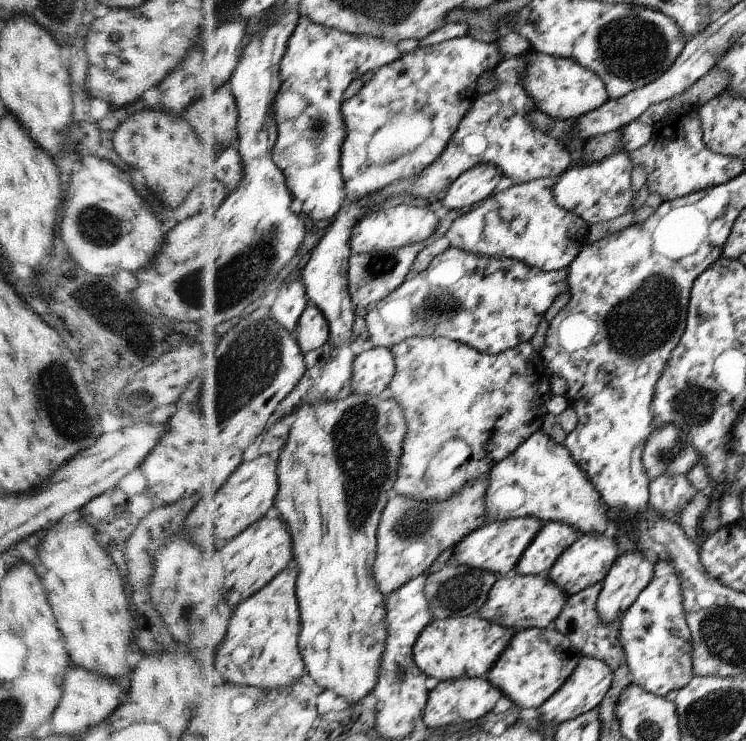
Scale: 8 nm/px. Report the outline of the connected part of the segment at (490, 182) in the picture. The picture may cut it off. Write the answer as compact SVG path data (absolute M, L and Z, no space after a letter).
M480 164L470 168L459 177L448 189L443 200L450 211L468 211L483 203L505 184L504 173L494 164Z

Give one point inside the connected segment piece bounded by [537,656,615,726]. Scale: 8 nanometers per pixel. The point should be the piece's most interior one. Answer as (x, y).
(585, 690)

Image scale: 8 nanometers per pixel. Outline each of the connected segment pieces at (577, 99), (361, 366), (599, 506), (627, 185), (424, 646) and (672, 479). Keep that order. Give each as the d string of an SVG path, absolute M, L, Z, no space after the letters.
M533 48L527 53L526 68L522 72L522 86L532 98L534 106L547 116L558 118L559 120L577 120L590 112L596 111L600 106L607 103L607 86L591 69L584 68L578 62L562 57L550 56Z
M374 347L362 353L355 363L354 391L368 396L385 395L398 374L398 362L392 348Z
M542 429L511 455L495 463L487 480L484 504L488 520L534 516L544 523L555 521L570 524L581 536L611 532L608 509L582 466L571 456L566 445L552 440Z
M574 138L567 144L567 150L571 153L571 165L556 178L556 184L552 188L554 200L560 208L566 208L568 212L574 212L590 225L606 222L634 210L632 200L632 158L626 150L618 150L616 154L610 154L608 158L600 162L582 164L582 148L585 141L582 138Z
M477 613L469 616L450 616L435 619L423 633L415 649L416 663L428 674L440 681L456 678L485 677L499 661L510 641L510 628L495 624L479 617Z
M660 474L650 483L650 507L658 510L660 516L675 520L686 504L696 497L698 490L686 475L682 474Z

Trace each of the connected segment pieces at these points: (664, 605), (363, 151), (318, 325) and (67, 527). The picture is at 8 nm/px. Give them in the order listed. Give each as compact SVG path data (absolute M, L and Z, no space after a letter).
M657 558L652 579L619 620L619 642L623 645L632 681L655 696L672 697L694 676L692 635L684 618L680 578L672 564L662 563Z
M468 34L406 53L393 64L378 71L374 80L365 83L364 88L344 104L348 140L344 144L342 169L347 181L347 203L352 204L370 194L386 190L396 182L412 180L435 164L447 151L464 116L478 100L480 95L476 84L486 70L496 69L502 60L496 41L487 43Z
M312 304L298 326L297 340L305 355L314 350L319 350L329 344L332 340L332 330L330 320L322 312L320 306Z
M84 518L54 524L38 544L38 556L46 566L42 582L56 624L64 632L73 664L100 672L100 676L118 678L128 672L126 650L132 630L128 612L130 598L122 589L119 568L106 550L96 544L94 536L94 528Z

